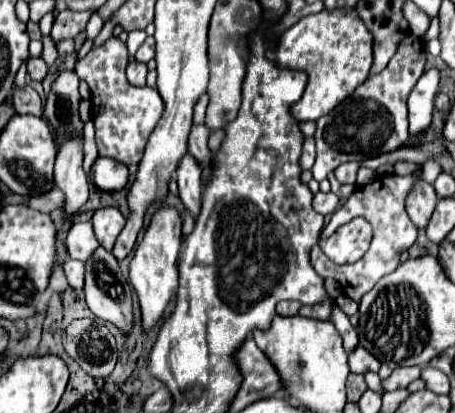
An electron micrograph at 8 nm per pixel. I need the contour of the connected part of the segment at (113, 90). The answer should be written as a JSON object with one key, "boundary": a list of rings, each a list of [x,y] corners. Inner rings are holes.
{"boundary":[[[110,37],[102,47],[92,49],[82,61],[76,63],[76,73],[88,83],[92,93],[92,113],[96,125],[96,145],[98,153],[116,159],[124,165],[136,165],[142,159],[146,141],[154,127],[158,125],[164,103],[156,89],[134,87],[128,83],[124,67],[128,65],[126,45],[118,37]]]}

